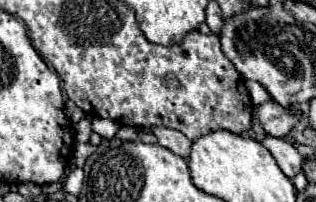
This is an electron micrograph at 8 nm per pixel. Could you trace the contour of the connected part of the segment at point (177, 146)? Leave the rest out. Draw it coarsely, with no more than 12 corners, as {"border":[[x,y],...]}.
{"border":[[145,128],[177,156],[191,154],[193,140],[171,128]]}

